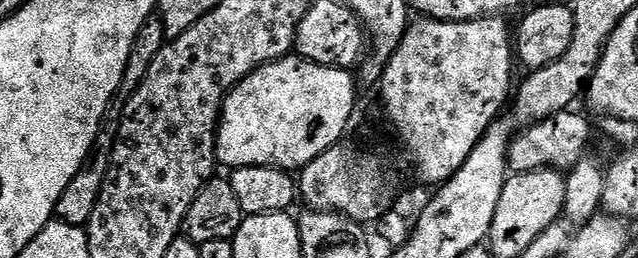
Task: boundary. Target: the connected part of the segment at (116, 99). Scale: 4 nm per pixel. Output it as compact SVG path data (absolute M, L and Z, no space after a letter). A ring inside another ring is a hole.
M160 16L149 17L139 27L139 35L135 35L135 43L131 43L131 55L127 59L127 67L123 71L121 85L117 93L111 99L109 110L105 113L105 120L101 122L101 130L95 139L93 149L89 157L85 160L85 166L67 183L67 191L59 195L57 204L56 220L67 223L68 225L88 226L91 219L91 211L95 211L95 203L99 203L99 191L105 182L105 176L109 170L109 156L113 150L113 144L117 141L117 128L121 126L121 117L125 114L125 105L133 97L133 92L140 87L151 63L155 63L155 55L167 44L165 28L161 22Z

